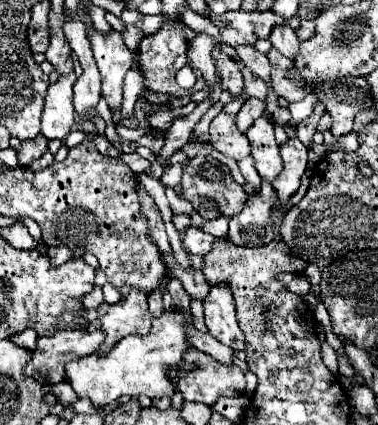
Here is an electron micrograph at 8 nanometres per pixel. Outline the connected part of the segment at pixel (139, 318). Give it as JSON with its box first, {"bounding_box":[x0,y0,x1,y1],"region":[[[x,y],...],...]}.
{"bounding_box":[100,289,152,353],"region":[[[130,289],[130,293],[110,305],[100,305],[100,325],[106,333],[106,341],[100,345],[100,353],[112,349],[114,341],[124,339],[126,335],[146,335],[150,331],[152,315],[148,311],[148,293]]]}

